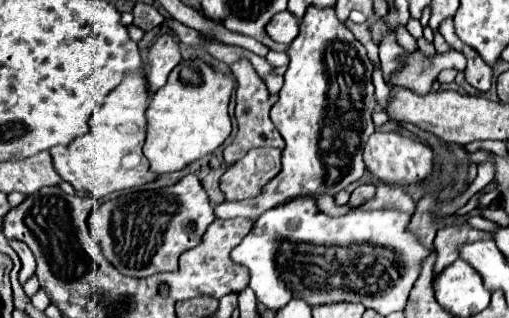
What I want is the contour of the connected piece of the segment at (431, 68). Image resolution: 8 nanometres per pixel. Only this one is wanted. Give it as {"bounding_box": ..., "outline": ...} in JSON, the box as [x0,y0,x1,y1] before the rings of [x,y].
{"bounding_box":[392,48,466,94],"outline":[[[416,48],[414,52],[404,52],[404,64],[400,66],[400,72],[392,76],[392,82],[398,86],[406,86],[418,94],[430,92],[438,74],[446,68],[464,70],[466,68],[464,54],[448,50],[444,54],[436,52],[434,56],[426,56]]]}

